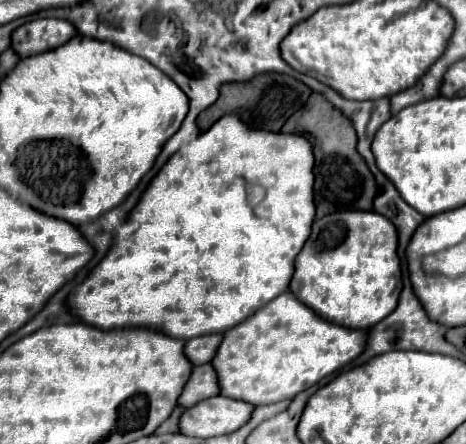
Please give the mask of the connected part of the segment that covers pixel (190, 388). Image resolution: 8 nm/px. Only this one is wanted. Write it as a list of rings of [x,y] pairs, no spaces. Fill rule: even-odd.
[[[211,363],[201,365],[201,367],[193,367],[191,379],[179,399],[179,405],[183,407],[193,407],[199,401],[205,401],[209,397],[219,395],[219,377],[217,371],[213,369]]]

